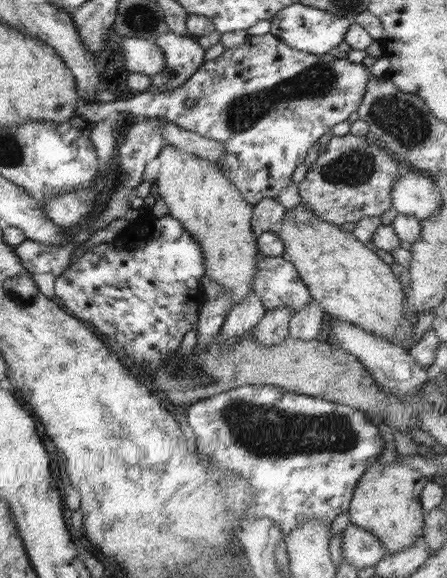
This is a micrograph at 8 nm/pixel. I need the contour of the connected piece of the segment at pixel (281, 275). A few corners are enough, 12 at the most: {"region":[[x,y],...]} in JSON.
{"region":[[257,252],[252,290],[267,310],[313,301],[295,265]]}

